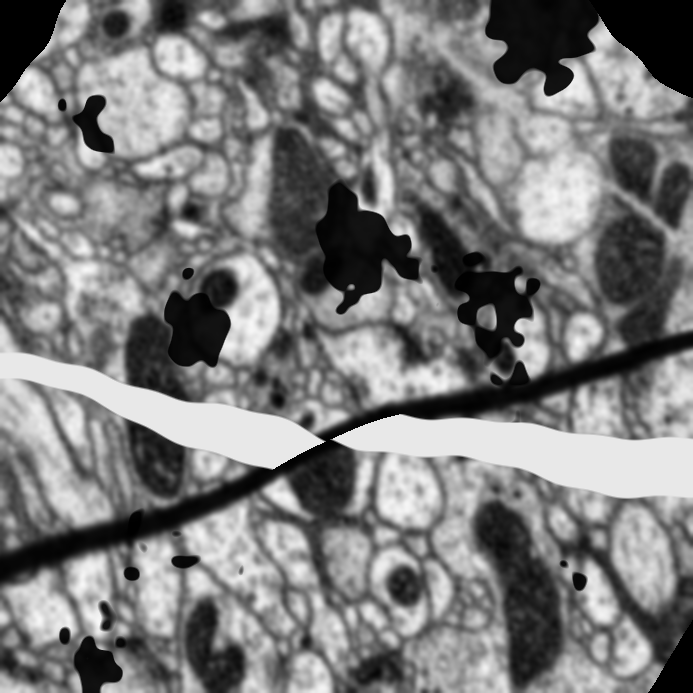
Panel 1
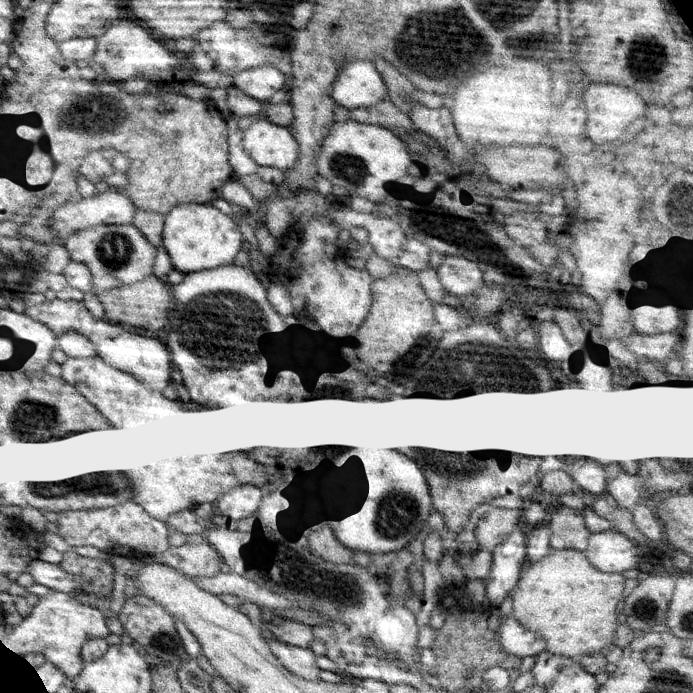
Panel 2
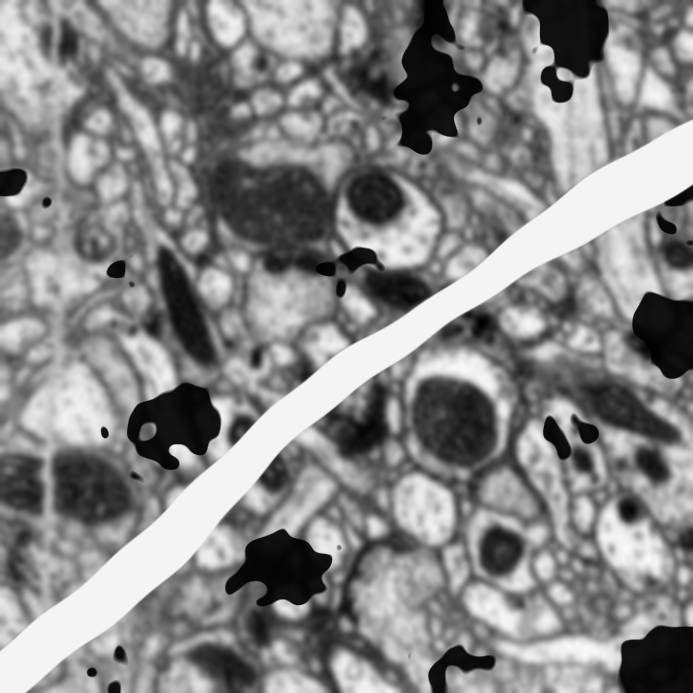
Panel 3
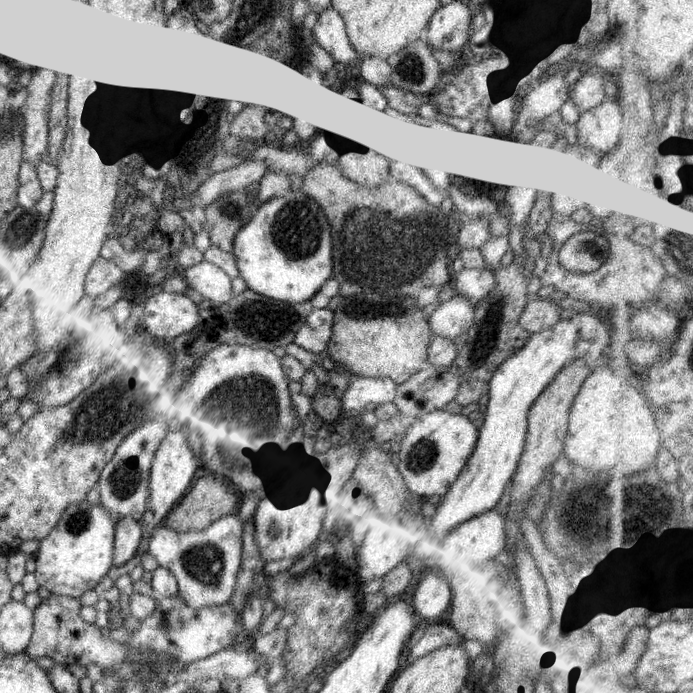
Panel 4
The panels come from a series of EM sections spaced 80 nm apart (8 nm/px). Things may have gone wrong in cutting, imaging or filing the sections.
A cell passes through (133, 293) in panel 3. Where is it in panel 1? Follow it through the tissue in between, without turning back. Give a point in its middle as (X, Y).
(444, 176)

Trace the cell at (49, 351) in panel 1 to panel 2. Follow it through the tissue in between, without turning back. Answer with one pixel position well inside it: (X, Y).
(299, 661)

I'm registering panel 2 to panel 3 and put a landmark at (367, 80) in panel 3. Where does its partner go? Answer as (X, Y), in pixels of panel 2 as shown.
(477, 606)

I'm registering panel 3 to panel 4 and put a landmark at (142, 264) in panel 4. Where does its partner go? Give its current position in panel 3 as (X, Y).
(552, 282)

